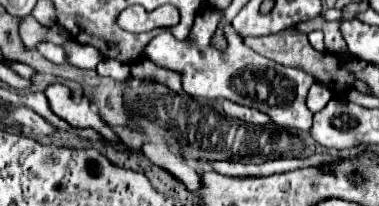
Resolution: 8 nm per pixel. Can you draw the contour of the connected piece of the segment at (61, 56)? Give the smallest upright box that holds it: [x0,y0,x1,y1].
[36,43,65,64]

